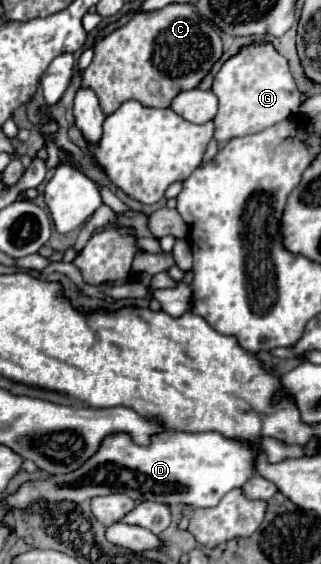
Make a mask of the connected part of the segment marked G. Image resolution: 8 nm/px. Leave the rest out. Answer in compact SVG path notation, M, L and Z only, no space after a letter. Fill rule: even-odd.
M271 44L249 46L229 58L213 80L213 94L219 98L219 112L213 120L217 142L257 134L289 118L291 114L297 114L301 104L301 92L297 90L287 58L281 56Z

